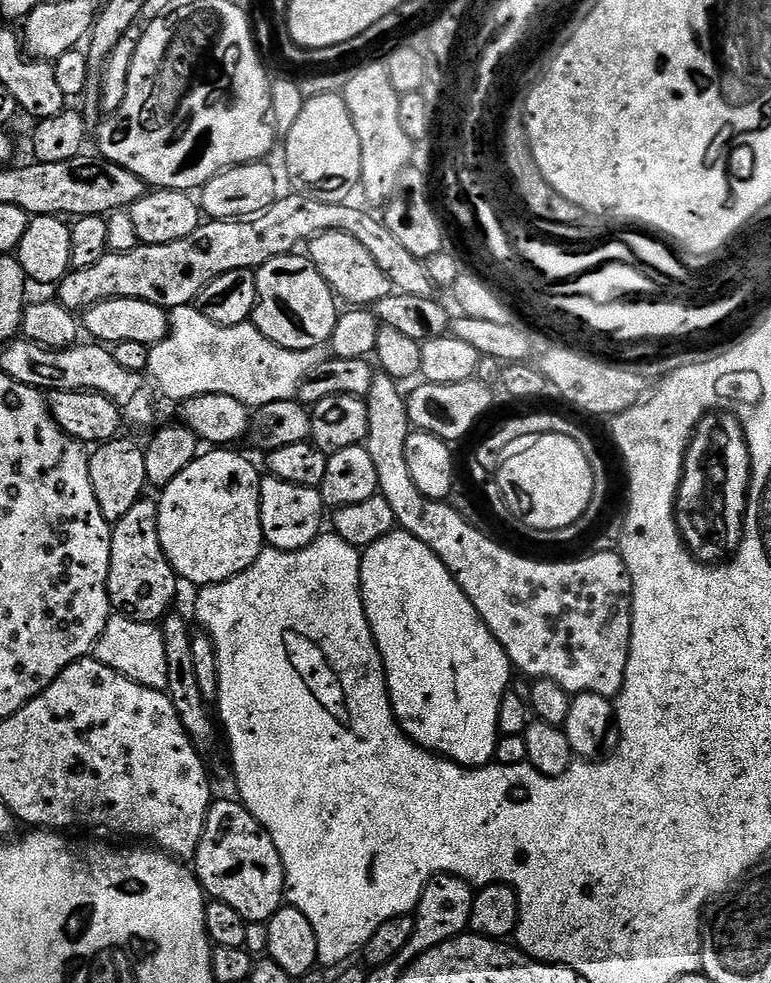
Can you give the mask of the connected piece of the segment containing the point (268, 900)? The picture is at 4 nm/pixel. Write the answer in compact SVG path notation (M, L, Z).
M217 799L209 808L194 857L194 871L211 899L234 906L249 922L271 920L285 903L282 858L268 831L246 811L239 799Z

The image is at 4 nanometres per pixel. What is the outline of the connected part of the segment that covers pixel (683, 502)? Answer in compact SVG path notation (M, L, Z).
M717 410L700 419L696 433L688 443L688 459L684 476L680 479L680 490L676 494L676 525L680 528L680 537L688 551L700 561L709 566L717 562L727 561L735 556L740 549L740 540L744 537L741 531L741 501L747 501L748 496L740 496L740 492L728 492L728 488L718 486L720 476L728 480L728 472L740 472L740 464L732 464L732 460L744 460L744 449L748 447L744 441L744 427L731 412Z

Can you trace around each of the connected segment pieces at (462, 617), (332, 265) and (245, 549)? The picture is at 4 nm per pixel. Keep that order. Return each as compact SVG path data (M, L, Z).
M397 530L386 534L386 538L378 538L378 542L363 549L360 558L360 593L366 610L366 618L370 622L370 630L374 634L374 642L378 646L380 657L384 663L384 673L388 676L388 693L392 699L392 709L403 732L420 747L427 748L428 751L435 752L436 755L442 756L446 760L452 760L456 764L462 765L463 768L482 768L486 764L493 763L496 742L501 737L498 730L498 710L502 698L510 691L510 685L514 679L514 669L508 660L506 650L502 650L500 643L490 634L486 622L482 622L478 610L474 610L470 598L466 598L466 594L458 586L458 582L450 574L450 570L446 570L446 566L438 558L438 554L434 554L434 550L430 550L430 546L418 542L418 538L414 538L409 532Z
M324 232L315 236L306 248L307 255L341 301L349 300L352 306L371 306L393 292L390 278L382 274L382 266L370 258L370 250L359 244L348 232Z
M208 450L178 474L159 493L158 534L162 550L181 581L189 580L195 586L221 584L249 568L264 551L264 535L260 521L260 482L262 472L236 450Z

